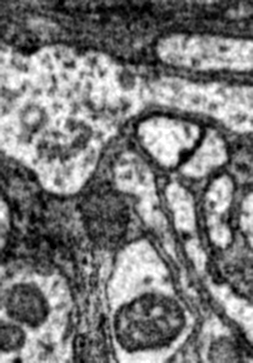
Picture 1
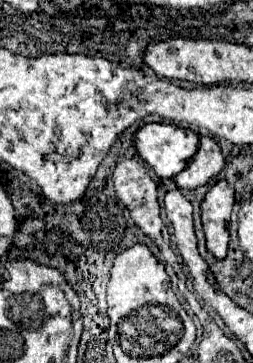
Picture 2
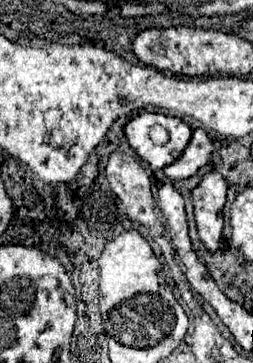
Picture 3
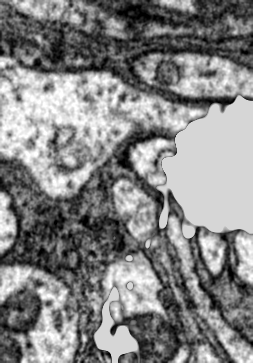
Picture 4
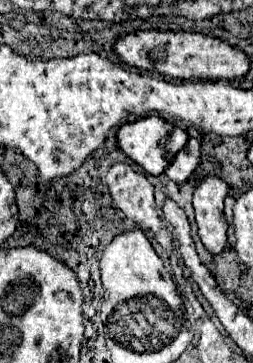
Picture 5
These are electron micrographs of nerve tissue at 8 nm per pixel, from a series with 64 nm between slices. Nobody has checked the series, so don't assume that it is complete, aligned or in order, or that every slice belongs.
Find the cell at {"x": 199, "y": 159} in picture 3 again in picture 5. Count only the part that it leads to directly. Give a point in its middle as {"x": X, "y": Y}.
{"x": 186, "y": 161}

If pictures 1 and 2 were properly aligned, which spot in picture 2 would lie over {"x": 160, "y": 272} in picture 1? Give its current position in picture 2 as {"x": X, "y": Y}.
{"x": 162, "y": 282}

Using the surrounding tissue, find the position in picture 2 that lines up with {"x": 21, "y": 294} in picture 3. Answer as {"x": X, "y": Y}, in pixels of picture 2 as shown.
{"x": 28, "y": 304}

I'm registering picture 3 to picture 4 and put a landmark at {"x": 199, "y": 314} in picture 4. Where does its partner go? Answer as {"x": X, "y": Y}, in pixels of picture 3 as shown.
{"x": 195, "y": 288}

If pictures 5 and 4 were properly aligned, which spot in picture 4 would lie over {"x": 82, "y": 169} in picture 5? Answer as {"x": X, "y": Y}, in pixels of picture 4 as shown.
{"x": 85, "y": 183}

